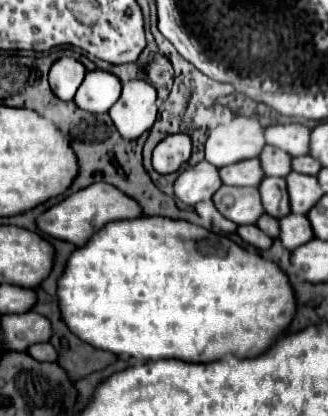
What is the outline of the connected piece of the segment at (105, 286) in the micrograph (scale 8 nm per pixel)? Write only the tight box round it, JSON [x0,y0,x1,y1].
[57,216,295,364]

